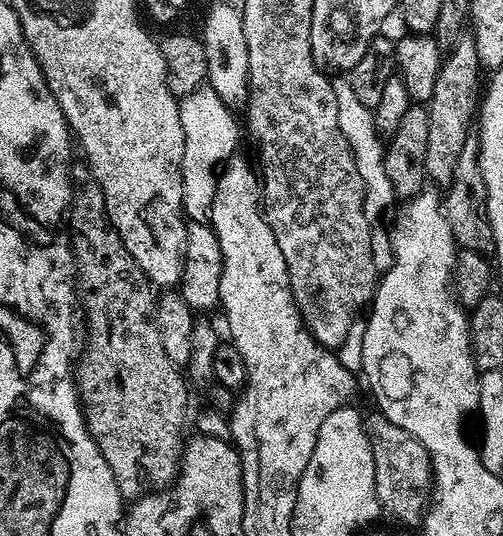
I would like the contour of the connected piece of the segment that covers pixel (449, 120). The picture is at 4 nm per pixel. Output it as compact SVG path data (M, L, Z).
M460 35L448 49L451 50L448 53L446 50L442 58L437 83L433 87L433 95L427 105L429 143L425 151L425 167L428 178L439 187L451 184L453 167L457 165L457 155L465 143L467 134L472 132L473 118L481 105L481 81L479 85L481 66L477 59L474 36Z

